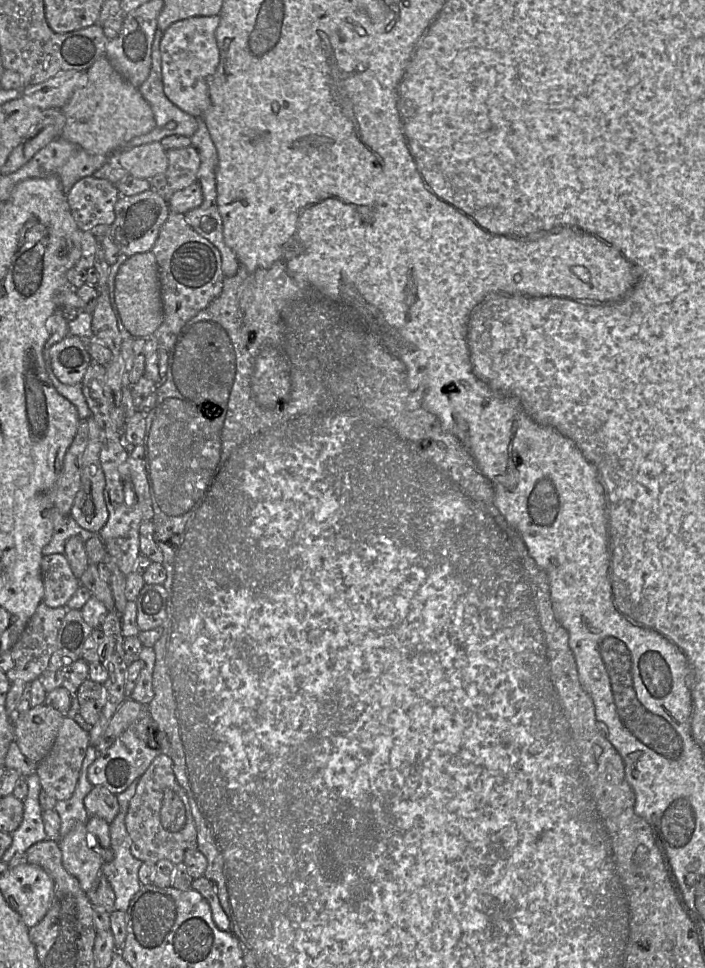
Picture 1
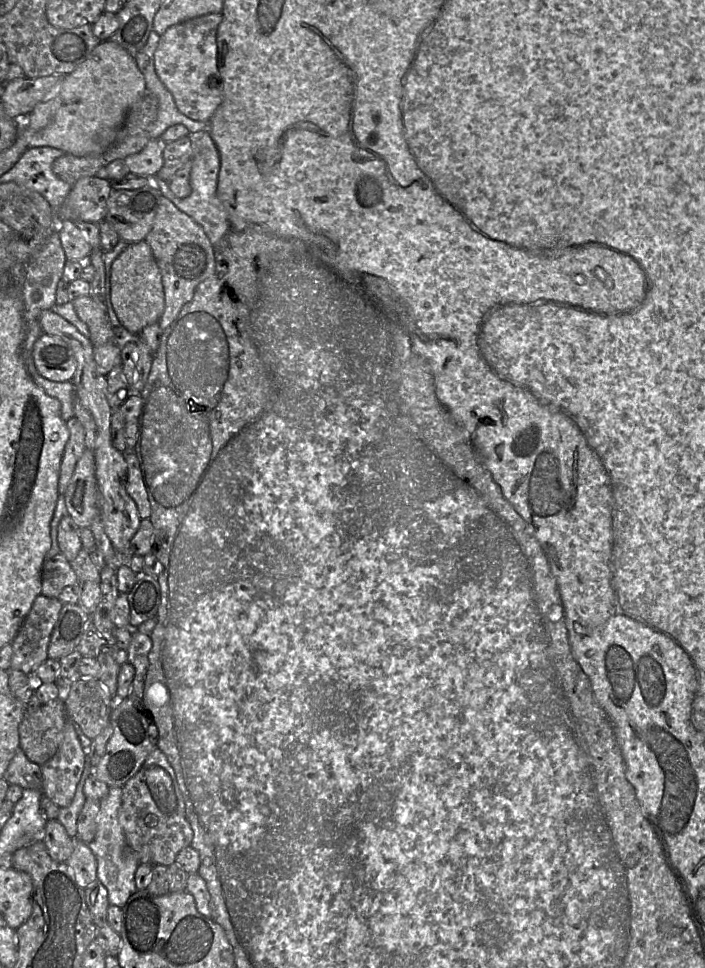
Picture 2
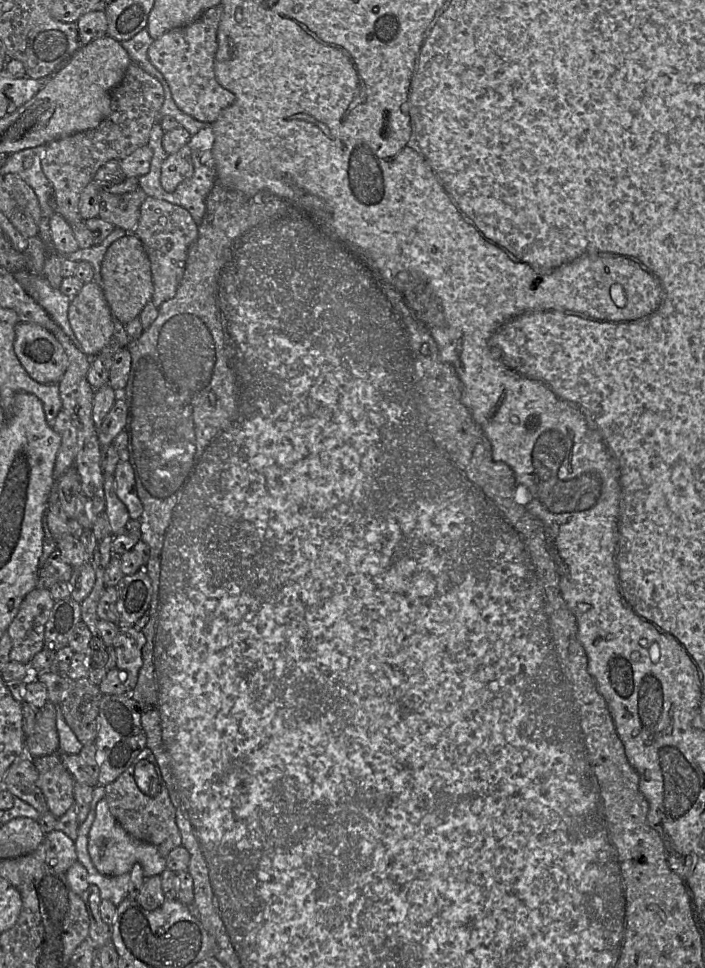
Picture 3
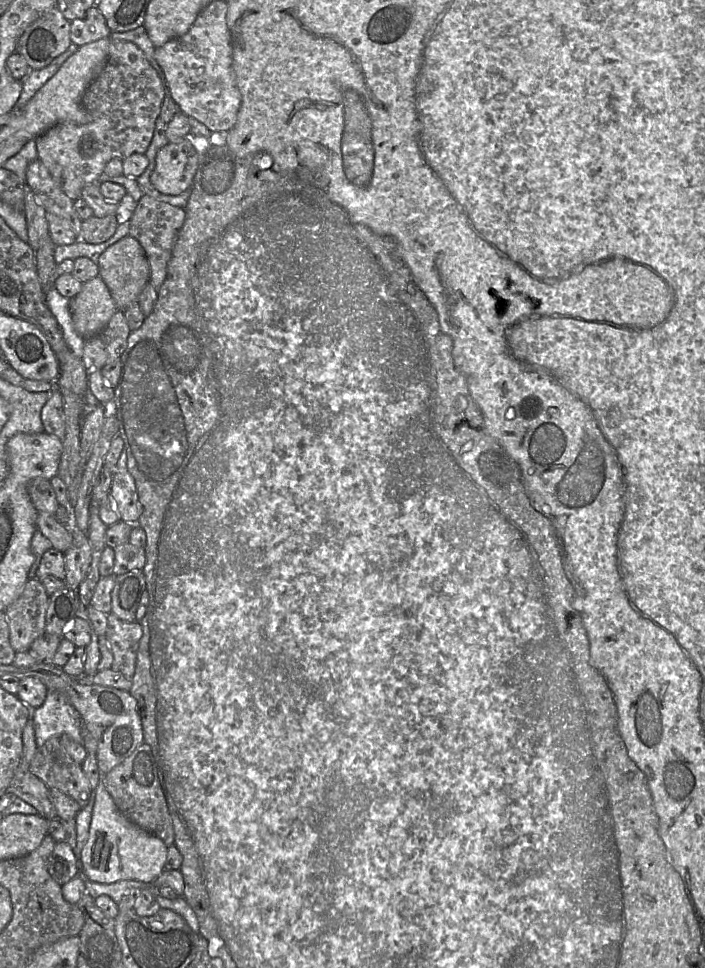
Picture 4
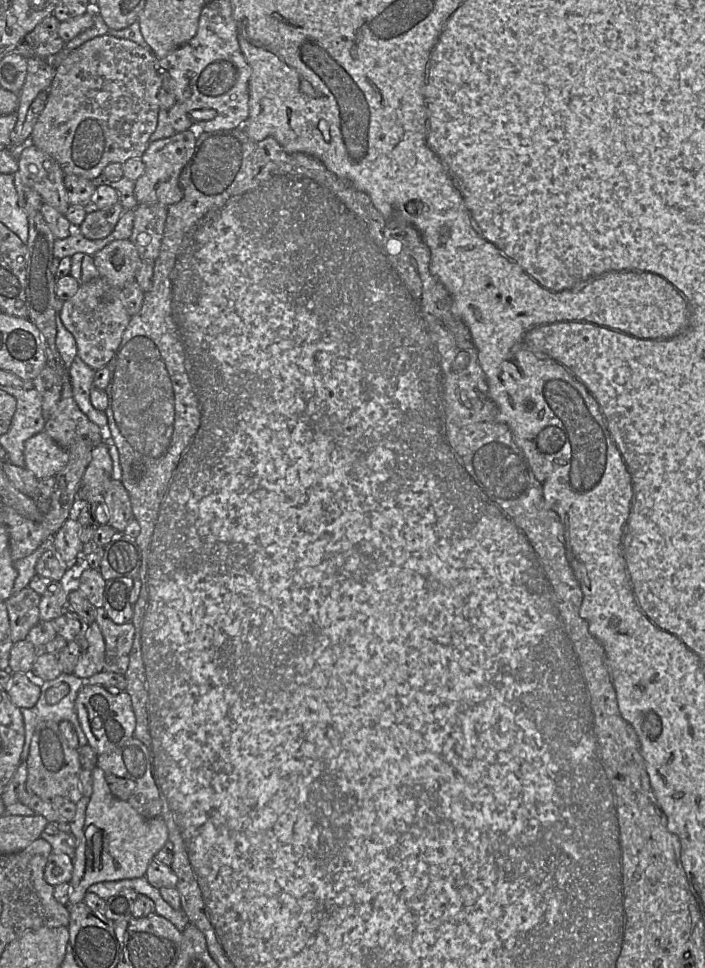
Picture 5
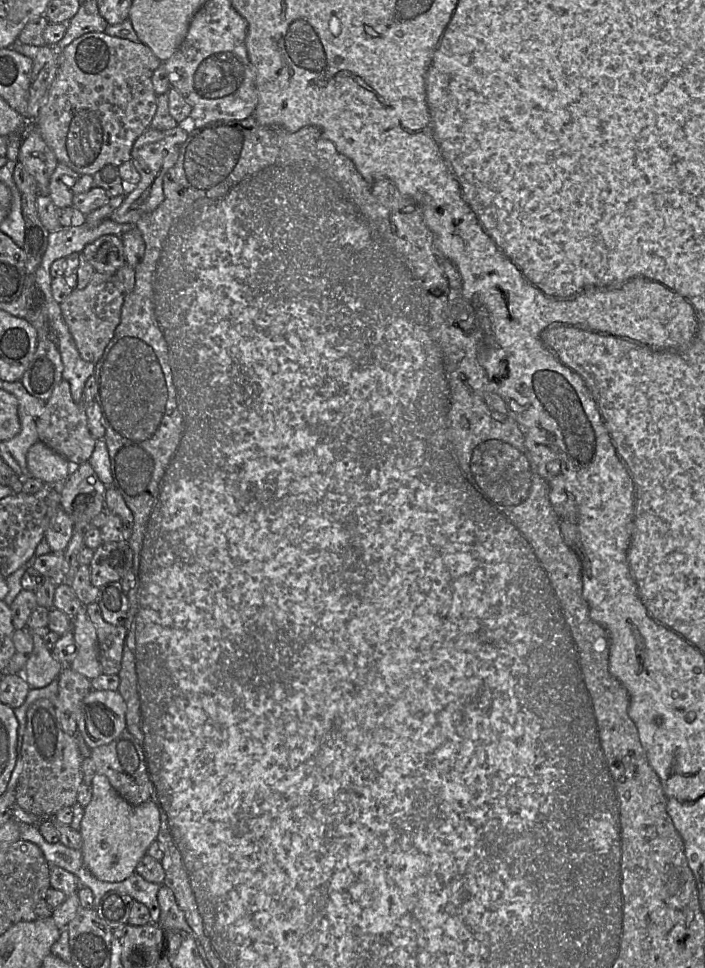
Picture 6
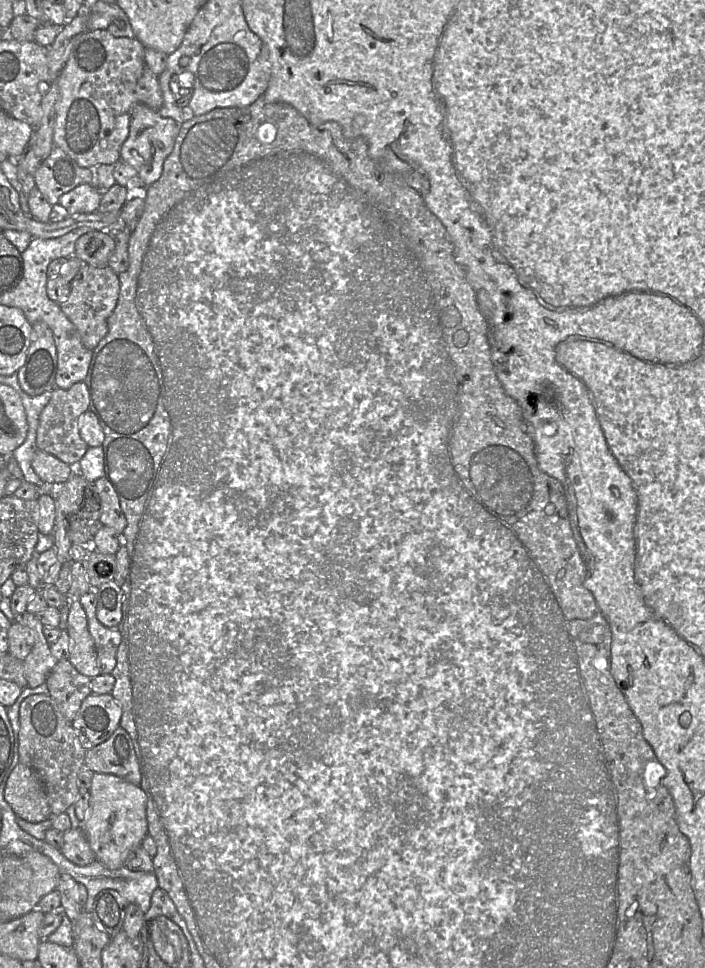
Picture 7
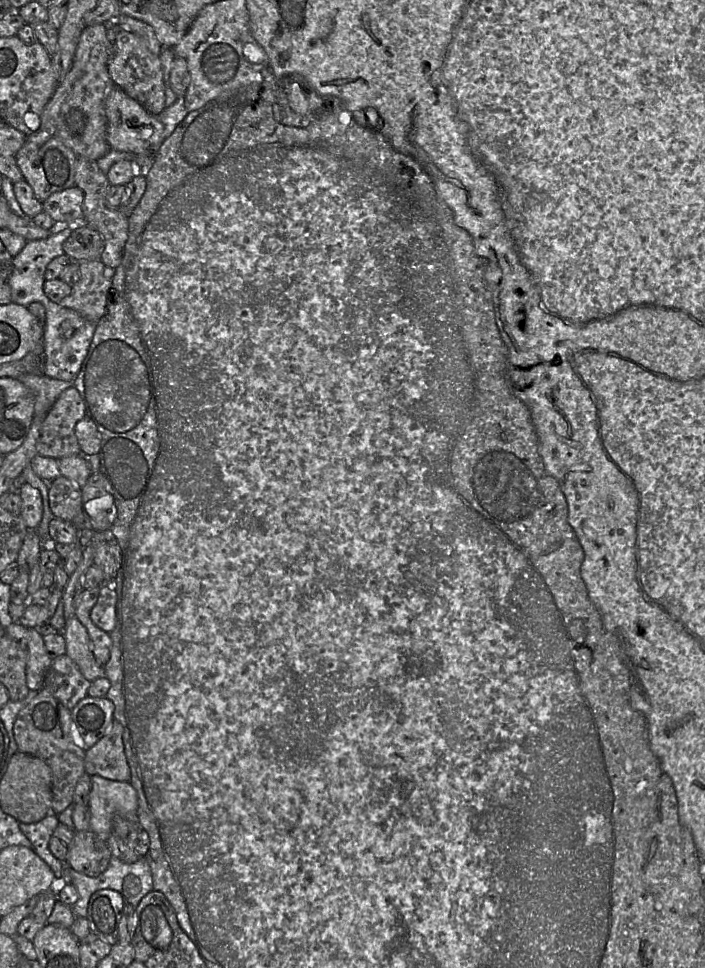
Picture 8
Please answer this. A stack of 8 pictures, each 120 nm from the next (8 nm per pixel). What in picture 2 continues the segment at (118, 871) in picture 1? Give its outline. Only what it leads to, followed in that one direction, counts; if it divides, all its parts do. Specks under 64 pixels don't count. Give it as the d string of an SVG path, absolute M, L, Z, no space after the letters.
M109 788L108 795L99 801L100 809L96 818L96 835L93 841L88 844L97 861L97 880L107 889L109 903L120 908L137 891L135 872L140 864L138 854L129 850L130 847L118 820L121 799L122 788Z

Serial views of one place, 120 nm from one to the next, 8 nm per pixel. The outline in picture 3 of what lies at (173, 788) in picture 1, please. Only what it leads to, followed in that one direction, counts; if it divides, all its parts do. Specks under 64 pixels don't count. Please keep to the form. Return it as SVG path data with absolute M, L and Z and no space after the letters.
M145 747L115 781L105 786L105 799L121 827L135 839L154 845L164 858L181 846L176 809L157 759L149 748Z

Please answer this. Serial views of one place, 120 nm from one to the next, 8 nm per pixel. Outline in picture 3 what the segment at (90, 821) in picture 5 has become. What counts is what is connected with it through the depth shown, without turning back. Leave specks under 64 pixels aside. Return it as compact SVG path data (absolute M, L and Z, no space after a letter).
M105 798L100 800L96 806L95 819L89 832L88 852L97 871L107 876L128 873L135 864L142 866L145 879L161 875L166 869L166 860L157 848L129 835L111 814Z

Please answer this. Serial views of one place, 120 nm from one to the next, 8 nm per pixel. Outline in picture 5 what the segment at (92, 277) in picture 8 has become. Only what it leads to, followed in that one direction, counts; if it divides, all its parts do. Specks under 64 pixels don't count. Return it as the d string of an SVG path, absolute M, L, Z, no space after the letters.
M98 276L82 284L62 307L61 319L76 341L78 356L95 371L111 361L130 322L131 317L119 298L119 290Z

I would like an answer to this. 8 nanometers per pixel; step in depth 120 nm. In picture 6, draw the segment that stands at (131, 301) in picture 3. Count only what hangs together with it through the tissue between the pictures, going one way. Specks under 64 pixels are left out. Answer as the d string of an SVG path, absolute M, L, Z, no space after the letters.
M103 235L85 246L82 251L87 261L95 271L105 274L115 274L125 265L123 242L116 235Z

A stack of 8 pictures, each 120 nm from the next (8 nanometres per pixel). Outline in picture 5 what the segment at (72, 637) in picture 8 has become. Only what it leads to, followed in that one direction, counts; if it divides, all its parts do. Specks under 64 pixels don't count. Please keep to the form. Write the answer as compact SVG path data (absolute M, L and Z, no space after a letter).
M83 621L83 631L74 641L80 646L80 656L73 675L87 679L104 671L105 641L98 624Z

